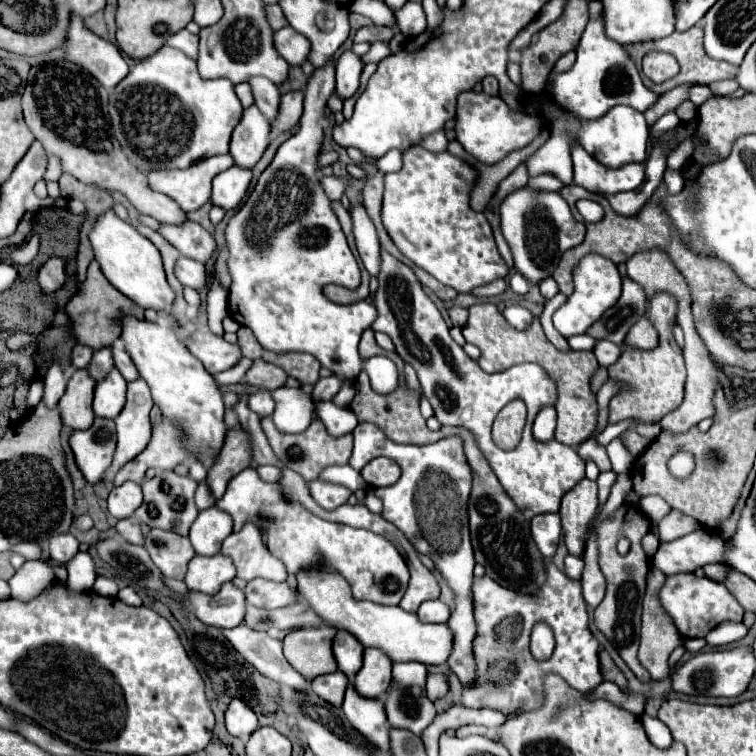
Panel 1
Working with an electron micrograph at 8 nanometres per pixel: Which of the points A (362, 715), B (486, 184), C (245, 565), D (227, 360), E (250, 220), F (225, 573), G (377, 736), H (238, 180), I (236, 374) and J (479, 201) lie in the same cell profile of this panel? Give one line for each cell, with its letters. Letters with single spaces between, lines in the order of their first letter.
A G
B J
C
D
E
F
H
I

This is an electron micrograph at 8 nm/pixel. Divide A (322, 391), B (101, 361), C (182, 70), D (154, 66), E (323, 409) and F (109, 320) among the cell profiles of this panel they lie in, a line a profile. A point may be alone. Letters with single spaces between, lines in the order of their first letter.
A
B
C D
E
F

